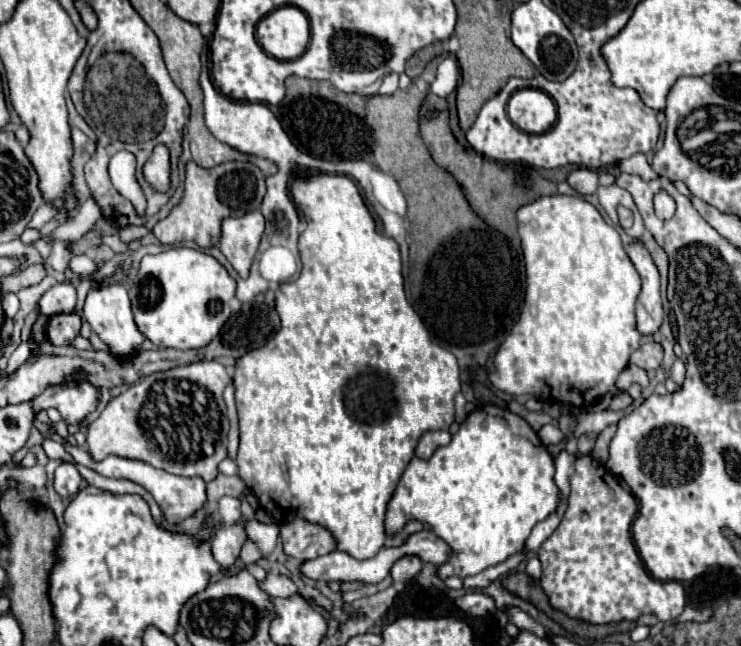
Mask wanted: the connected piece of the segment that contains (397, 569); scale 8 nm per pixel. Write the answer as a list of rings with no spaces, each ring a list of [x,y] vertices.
[[[402,557],[392,565],[390,575],[392,575],[392,581],[408,583],[412,577],[420,573],[420,569],[422,569],[422,561],[418,557]]]

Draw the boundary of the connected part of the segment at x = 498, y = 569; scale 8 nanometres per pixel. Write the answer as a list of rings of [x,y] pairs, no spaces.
[[[520,551],[520,553],[516,553],[514,557],[510,557],[508,561],[496,565],[496,567],[488,567],[488,569],[484,569],[484,571],[478,573],[478,575],[466,577],[466,579],[464,579],[464,589],[484,589],[484,587],[488,587],[492,581],[496,581],[498,577],[502,577],[502,575],[506,575],[510,569],[514,569],[514,567],[522,561],[524,555],[526,555],[526,551]]]

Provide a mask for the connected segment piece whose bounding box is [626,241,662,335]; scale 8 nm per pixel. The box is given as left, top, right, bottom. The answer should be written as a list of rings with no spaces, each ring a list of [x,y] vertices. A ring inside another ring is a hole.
[[[640,241],[626,245],[626,253],[642,277],[642,293],[636,301],[636,323],[642,335],[652,335],[662,325],[662,297],[660,297],[660,275]]]

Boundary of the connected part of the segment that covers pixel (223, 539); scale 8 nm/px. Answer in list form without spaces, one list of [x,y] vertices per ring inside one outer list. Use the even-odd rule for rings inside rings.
[[[242,501],[242,522],[233,525],[220,525],[214,539],[212,539],[211,550],[214,559],[222,568],[228,568],[235,563],[239,557],[241,547],[247,540],[246,523],[255,517],[255,511],[246,501]]]

